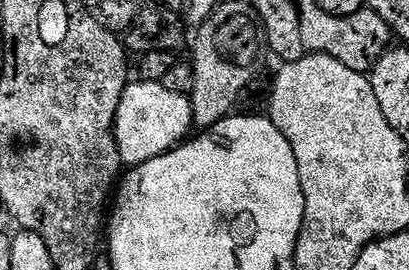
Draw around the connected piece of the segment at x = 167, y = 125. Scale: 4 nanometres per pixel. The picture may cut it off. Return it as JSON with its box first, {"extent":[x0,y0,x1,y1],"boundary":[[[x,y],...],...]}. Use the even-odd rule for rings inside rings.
{"extent":[114,79,194,167],"boundary":[[[138,79],[127,84],[120,99],[114,120],[114,138],[123,166],[133,167],[156,159],[169,149],[177,149],[191,136],[190,129],[194,128],[194,108],[191,107],[187,94],[168,91],[168,87],[157,81]]]}

